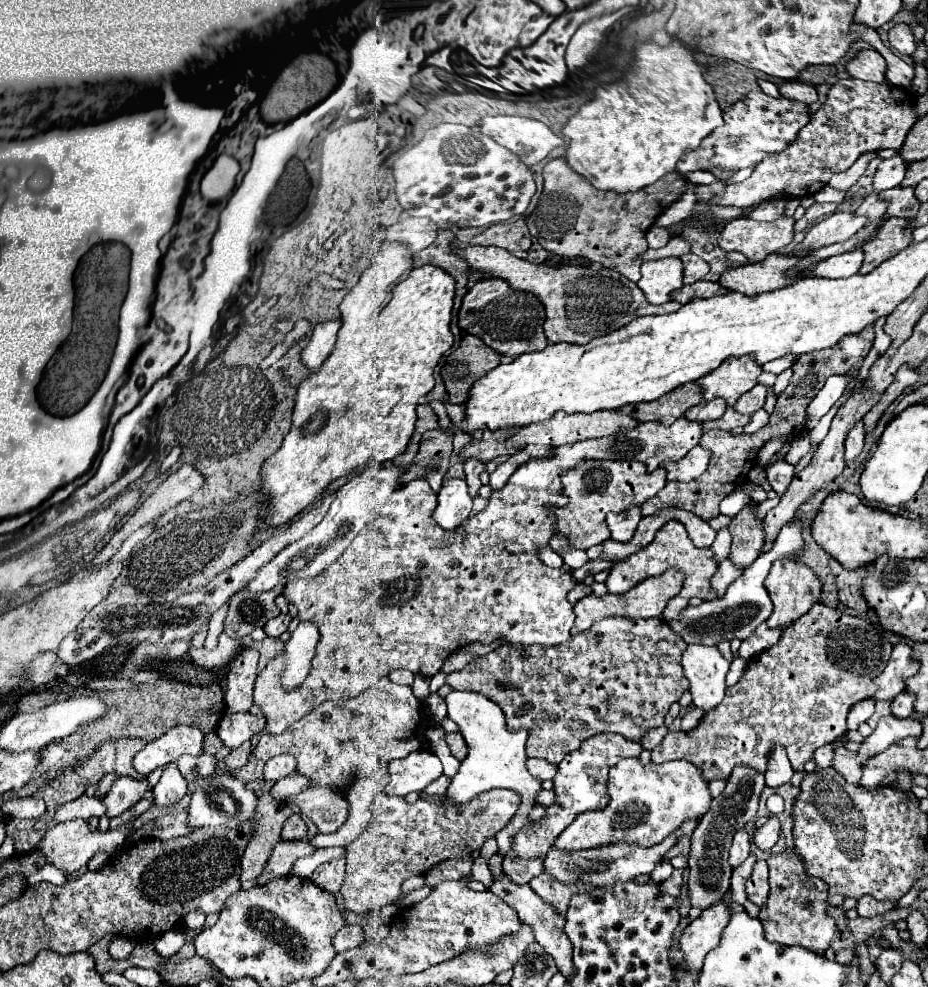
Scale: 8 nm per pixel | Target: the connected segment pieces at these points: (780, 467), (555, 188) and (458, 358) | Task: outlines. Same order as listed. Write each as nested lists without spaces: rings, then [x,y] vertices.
[[[777,460],[777,462],[773,462],[771,466],[767,466],[767,480],[769,480],[771,488],[773,488],[779,496],[785,494],[785,490],[789,488],[793,476],[795,476],[795,474],[793,474],[793,466],[787,464],[785,460]]]
[[[557,158],[545,164],[543,168],[543,192],[539,198],[537,208],[525,218],[529,234],[547,250],[565,258],[587,258],[603,268],[617,270],[625,278],[637,282],[641,278],[639,266],[641,260],[637,258],[647,250],[645,234],[655,222],[655,218],[681,194],[693,186],[679,174],[669,174],[661,178],[657,184],[643,188],[641,192],[629,192],[625,196],[617,196],[615,192],[599,192],[591,188],[587,180],[565,164],[565,160]]]
[[[465,334],[459,348],[445,356],[441,378],[451,404],[463,404],[469,394],[469,384],[485,376],[499,364],[499,354],[483,344],[477,336]]]

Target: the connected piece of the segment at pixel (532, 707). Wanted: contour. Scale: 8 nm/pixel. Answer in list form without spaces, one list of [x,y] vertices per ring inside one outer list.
[[[603,618],[595,626],[599,626],[599,634],[585,630],[559,646],[541,648],[535,644],[533,648],[497,648],[463,670],[449,674],[447,684],[453,690],[479,692],[487,696],[505,712],[509,728],[525,728],[529,732],[527,758],[543,758],[559,764],[563,756],[577,750],[583,740],[601,732],[613,732],[627,740],[639,740],[643,732],[661,726],[669,706],[689,690],[689,680],[685,680],[681,668],[681,656],[687,644],[673,630],[669,630],[665,620],[659,618]]]

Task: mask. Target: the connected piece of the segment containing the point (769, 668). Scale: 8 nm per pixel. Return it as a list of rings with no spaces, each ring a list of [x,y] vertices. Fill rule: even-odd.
[[[815,604],[805,616],[787,626],[777,646],[765,650],[763,654],[749,660],[749,668],[741,680],[725,690],[723,702],[705,712],[697,728],[689,732],[669,732],[659,746],[651,750],[651,760],[655,764],[671,760],[687,760],[701,768],[705,782],[727,780],[735,766],[751,766],[759,772],[767,770],[769,754],[775,746],[787,750],[793,772],[803,772],[805,762],[813,760],[813,752],[825,744],[835,742],[847,732],[847,712],[859,700],[871,698],[875,694],[873,678],[877,678],[891,656],[891,644],[885,638],[883,628],[873,626],[861,618],[839,612],[823,604]]]

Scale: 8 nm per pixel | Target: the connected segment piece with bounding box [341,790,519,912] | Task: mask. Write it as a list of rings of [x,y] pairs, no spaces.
[[[509,790],[483,792],[469,804],[455,806],[447,806],[443,800],[417,800],[415,804],[407,804],[405,798],[381,794],[379,808],[375,810],[367,830],[347,844],[345,888],[341,886],[345,908],[351,912],[365,912],[395,902],[401,896],[403,880],[425,874],[431,866],[447,858],[471,856],[487,838],[493,838],[509,824],[517,808],[519,796]]]

